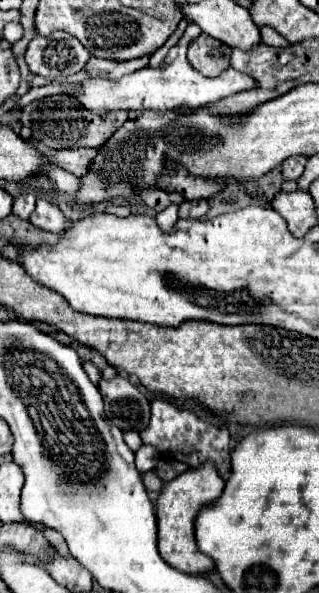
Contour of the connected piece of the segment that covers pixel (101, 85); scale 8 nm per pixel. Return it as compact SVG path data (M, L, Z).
M187 16L184 18L188 21L189 26L187 26L183 38L179 40L179 44L169 50L167 58L163 60L163 64L159 68L141 68L139 72L133 72L119 80L87 78L81 82L81 92L71 92L71 96L75 96L87 110L93 110L93 112L105 112L105 110L137 110L137 112L177 110L179 112L179 110L199 110L199 108L205 108L221 98L231 96L231 94L257 88L257 82L251 76L237 72L231 66L215 78L207 78L201 72L197 72L189 64L185 50L187 50L187 44L191 42L191 38L197 36L201 30L197 26L193 26Z

